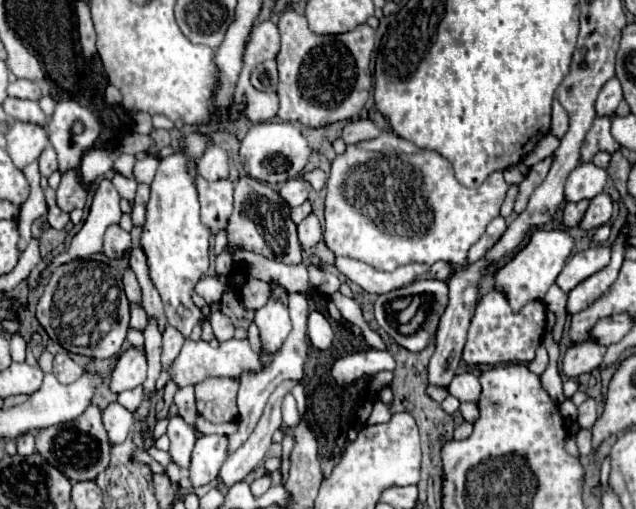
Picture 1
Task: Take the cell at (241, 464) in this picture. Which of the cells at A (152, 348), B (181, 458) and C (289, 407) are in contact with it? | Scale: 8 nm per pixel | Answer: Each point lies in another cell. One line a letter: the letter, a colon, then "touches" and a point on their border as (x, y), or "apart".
A: apart
B: apart
C: touches (281, 405)

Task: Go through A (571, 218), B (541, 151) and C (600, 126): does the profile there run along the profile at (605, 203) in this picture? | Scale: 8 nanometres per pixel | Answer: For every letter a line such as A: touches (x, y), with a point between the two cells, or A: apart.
A: touches (585, 212)
B: apart
C: apart

